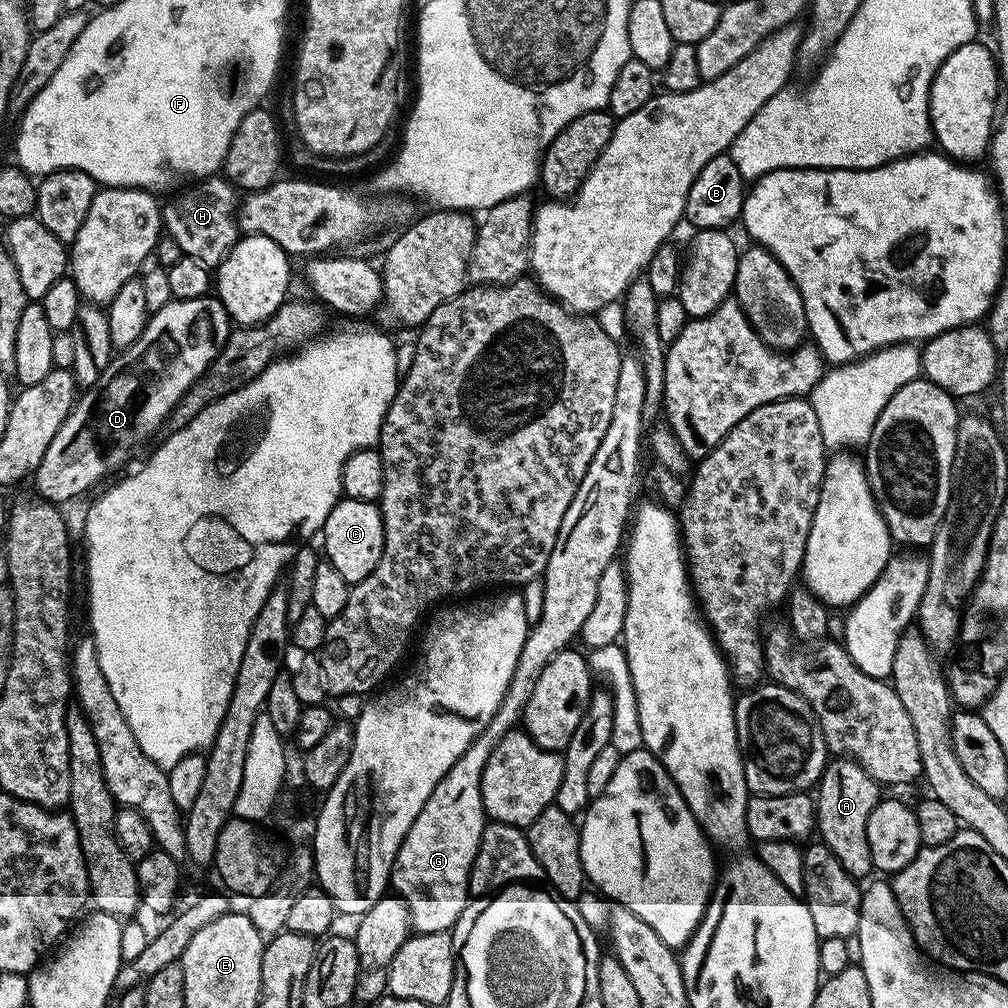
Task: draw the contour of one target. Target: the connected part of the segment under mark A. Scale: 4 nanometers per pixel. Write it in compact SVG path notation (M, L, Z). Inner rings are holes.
M832 758L824 767L824 773L820 775L818 791L815 793L816 805L815 831L820 832L819 839L842 862L842 870L850 874L857 881L863 881L863 876L871 877L874 869L872 855L870 854L870 842L866 838L866 822L870 822L870 814L874 806L882 799L881 785L877 784L866 770L851 758Z

